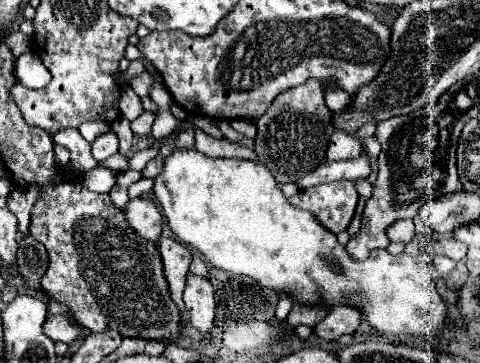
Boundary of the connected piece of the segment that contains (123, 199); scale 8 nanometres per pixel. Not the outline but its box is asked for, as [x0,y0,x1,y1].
[109,188,129,208]

